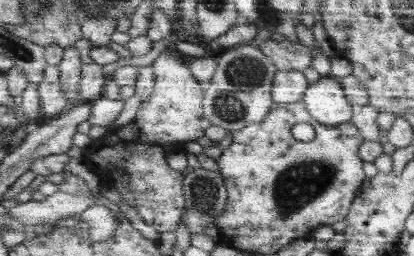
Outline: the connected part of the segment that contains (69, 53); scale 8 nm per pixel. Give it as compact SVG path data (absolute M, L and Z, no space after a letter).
M75 46L66 48L64 60L59 64L61 70L62 92L68 96L68 109L76 108L86 102L82 97L82 74L84 68L82 54Z

